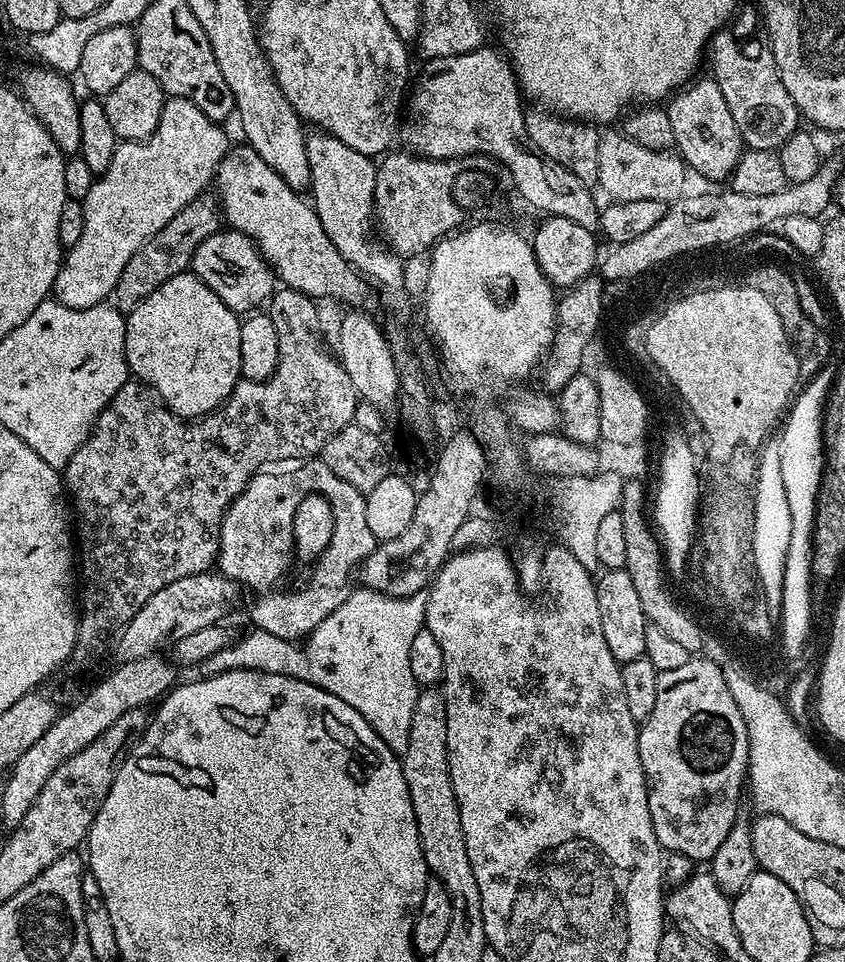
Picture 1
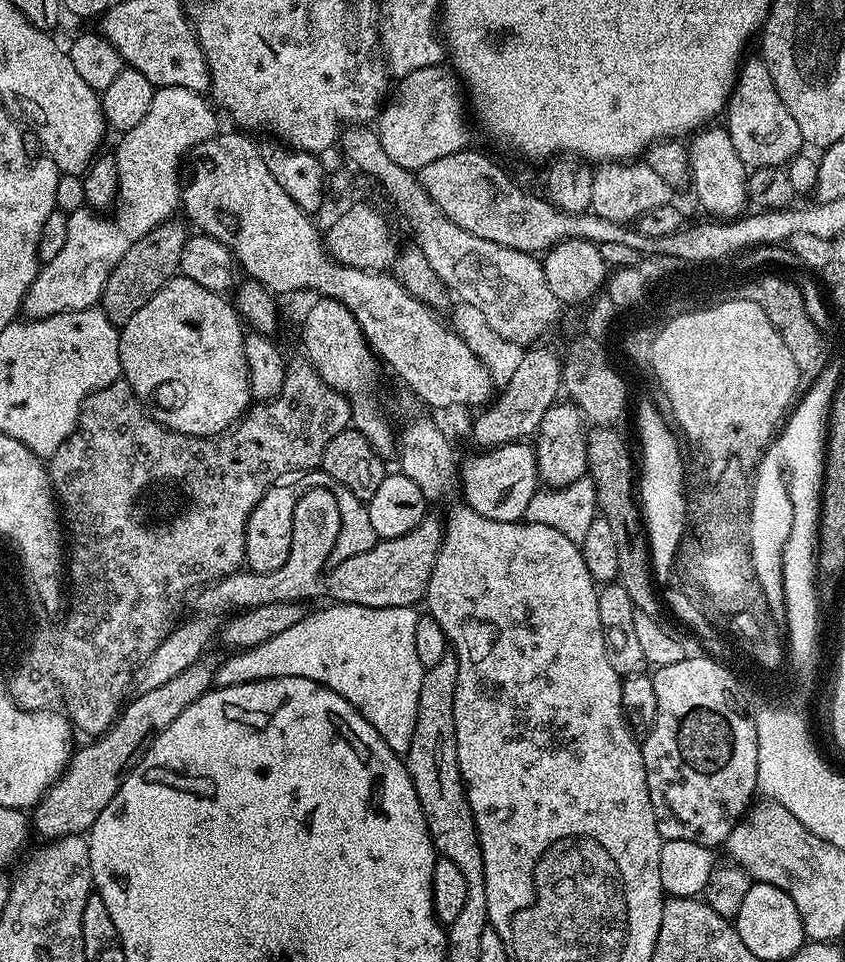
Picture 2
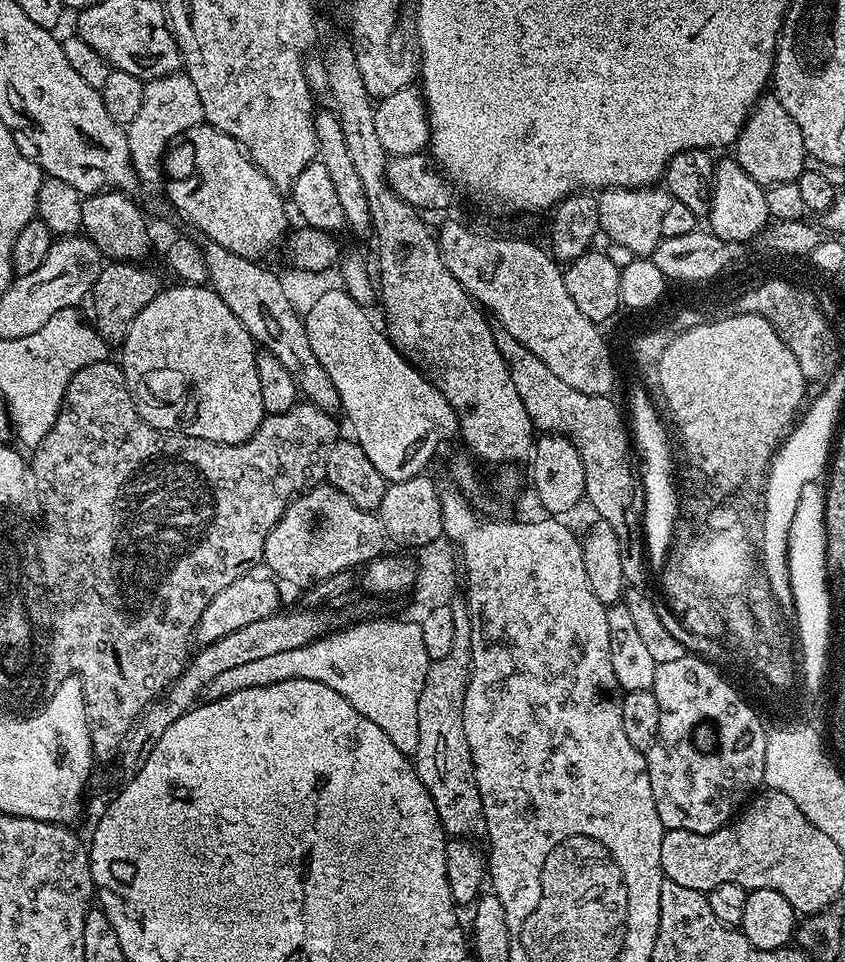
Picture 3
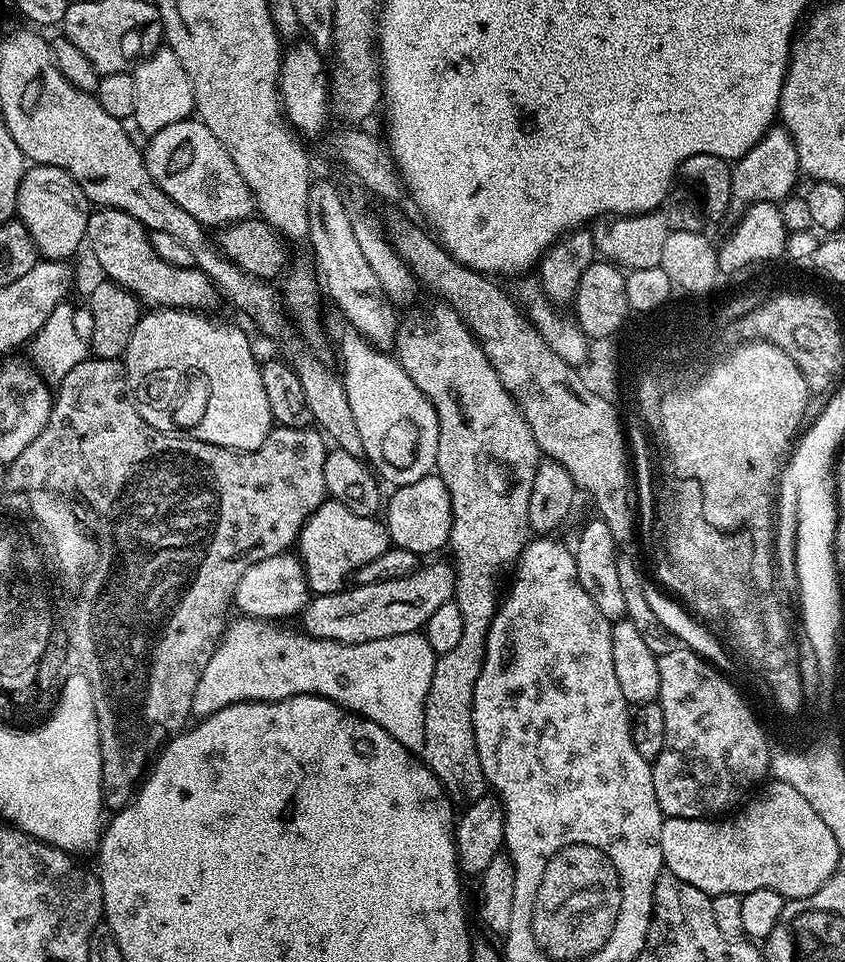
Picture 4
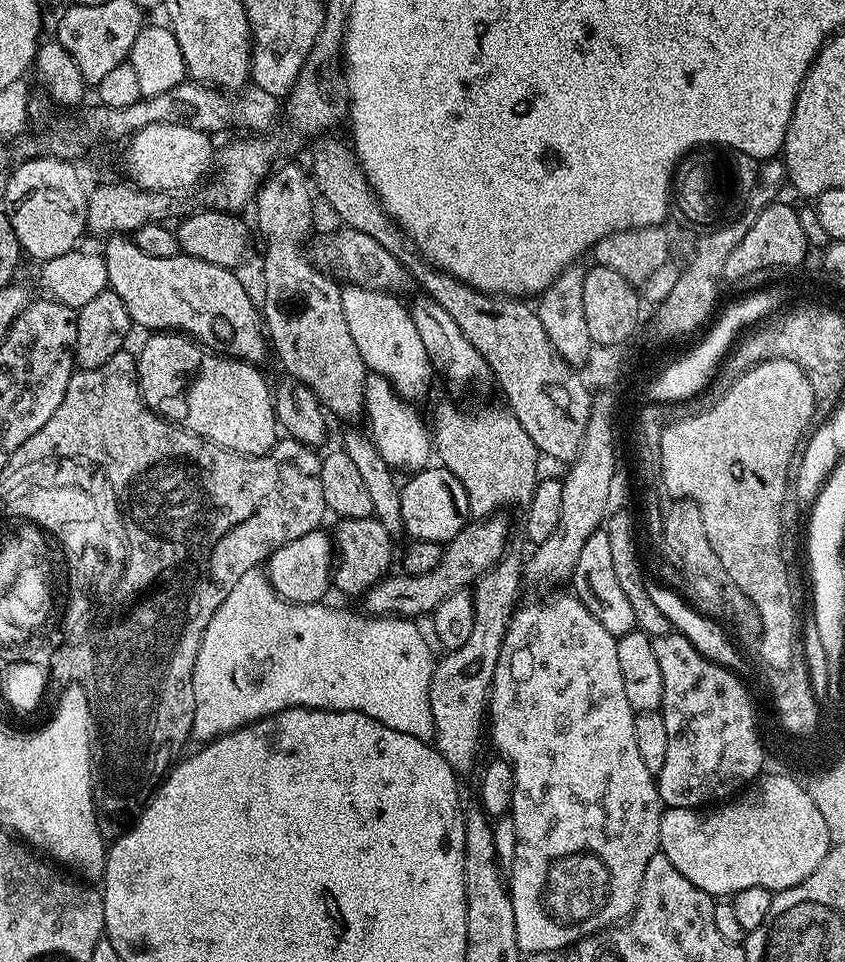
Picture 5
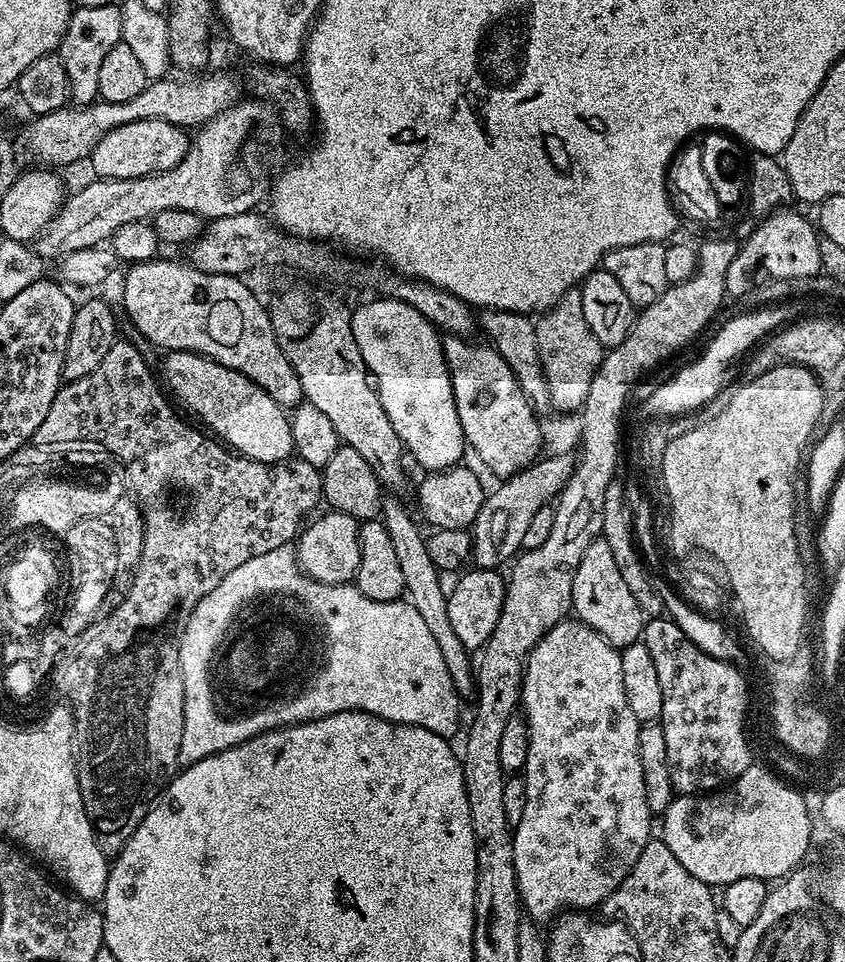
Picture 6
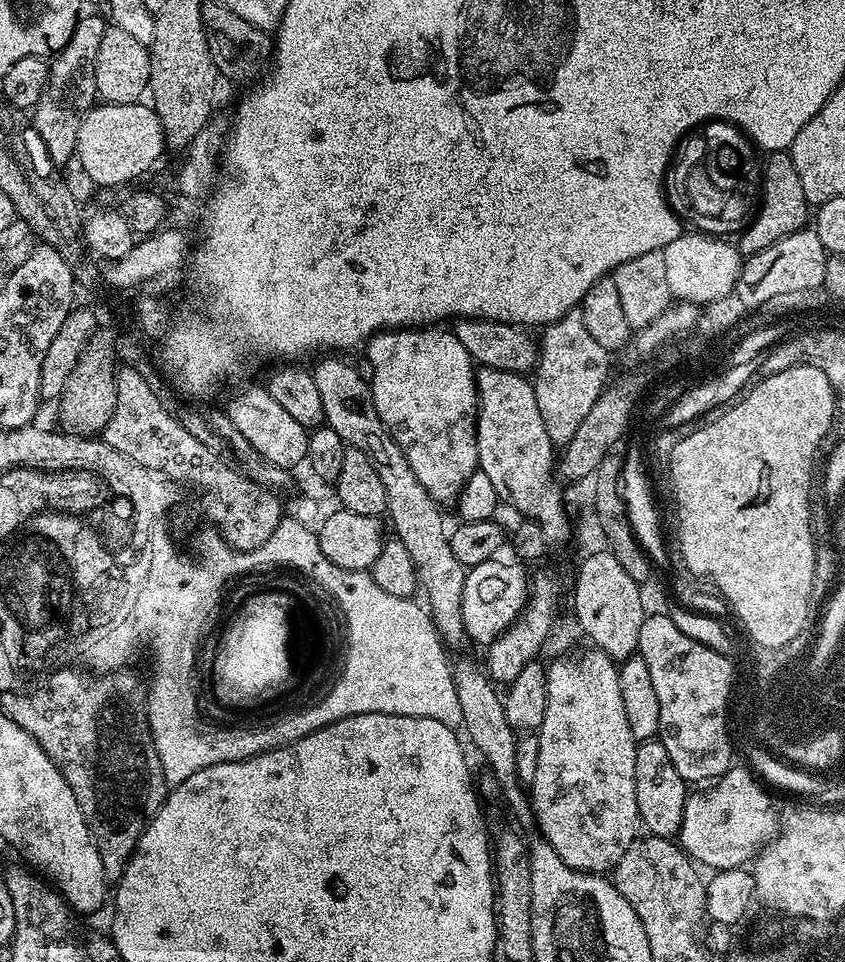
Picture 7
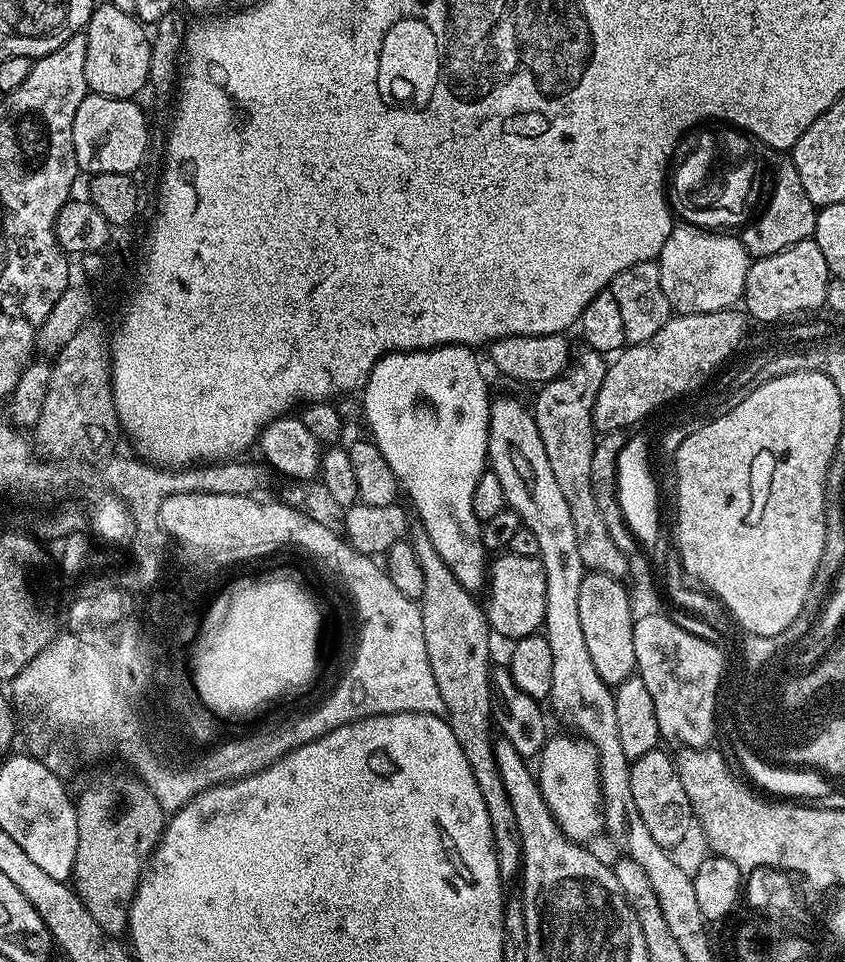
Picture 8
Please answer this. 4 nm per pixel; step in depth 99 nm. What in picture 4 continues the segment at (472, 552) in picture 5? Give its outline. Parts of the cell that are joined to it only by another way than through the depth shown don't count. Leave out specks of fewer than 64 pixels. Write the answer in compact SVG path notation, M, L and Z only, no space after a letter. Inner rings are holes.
M451 563L432 564L429 568L417 567L406 578L394 578L386 582L370 582L370 586L346 586L334 594L313 595L304 607L303 631L316 640L333 640L339 644L365 644L375 640L385 640L391 636L401 636L411 632L420 632L428 623L430 614L442 606L442 602L453 599L456 595L456 570Z

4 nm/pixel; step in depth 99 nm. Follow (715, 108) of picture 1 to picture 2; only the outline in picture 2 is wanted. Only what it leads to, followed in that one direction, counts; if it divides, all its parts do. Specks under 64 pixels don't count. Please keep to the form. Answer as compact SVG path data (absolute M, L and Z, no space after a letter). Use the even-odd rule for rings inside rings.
M704 126L691 137L692 142L687 145L689 160L691 163L690 184L696 187L696 196L700 199L700 204L714 212L718 218L734 218L745 211L744 204L749 203L748 198L748 173L743 158L734 148L734 142L731 141L727 127L712 128L716 126Z

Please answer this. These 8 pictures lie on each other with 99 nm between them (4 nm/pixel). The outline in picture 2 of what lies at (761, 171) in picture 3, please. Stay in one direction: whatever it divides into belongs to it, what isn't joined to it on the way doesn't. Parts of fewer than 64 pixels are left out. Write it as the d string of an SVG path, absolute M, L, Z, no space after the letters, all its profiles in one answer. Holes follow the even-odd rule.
M745 59L736 74L736 85L728 98L726 109L726 127L734 148L743 158L745 165L752 168L787 165L789 160L801 155L804 139L798 130L798 122L794 122L794 114L782 100L768 65L763 59Z

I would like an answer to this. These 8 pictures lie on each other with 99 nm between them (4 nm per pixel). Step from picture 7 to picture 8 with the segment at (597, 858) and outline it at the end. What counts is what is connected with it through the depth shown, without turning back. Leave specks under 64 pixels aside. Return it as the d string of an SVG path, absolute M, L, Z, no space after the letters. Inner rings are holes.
M575 734L568 736L549 735L544 741L544 748L540 751L538 763L538 779L540 781L540 793L550 810L550 814L556 819L556 824L564 831L564 836L575 844L587 845L596 835L604 832L604 805L600 803L600 764L596 760L596 751L589 740L585 740Z

